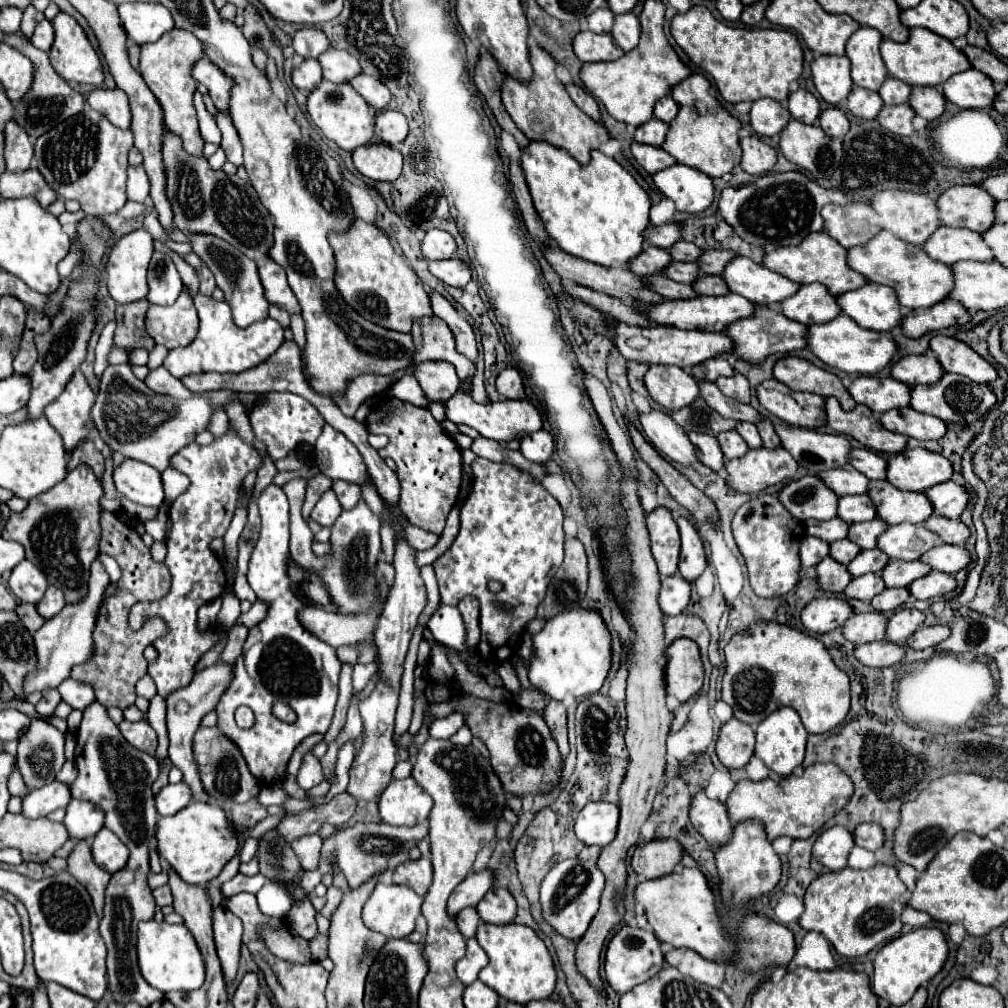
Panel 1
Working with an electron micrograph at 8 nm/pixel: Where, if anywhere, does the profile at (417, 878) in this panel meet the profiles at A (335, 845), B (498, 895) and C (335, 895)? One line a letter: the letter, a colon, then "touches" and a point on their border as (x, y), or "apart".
A: touches (398, 865)
B: apart
C: apart

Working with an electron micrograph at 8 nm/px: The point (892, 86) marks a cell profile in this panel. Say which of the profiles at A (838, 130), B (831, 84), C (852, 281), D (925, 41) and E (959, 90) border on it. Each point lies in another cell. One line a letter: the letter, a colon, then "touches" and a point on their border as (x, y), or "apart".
A: apart
B: apart
C: apart
D: touches (900, 80)
E: apart

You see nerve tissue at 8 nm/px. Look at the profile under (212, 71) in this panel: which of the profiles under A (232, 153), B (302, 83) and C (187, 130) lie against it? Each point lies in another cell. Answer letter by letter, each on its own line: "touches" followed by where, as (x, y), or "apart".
A: touches (224, 112)
B: apart
C: touches (192, 69)

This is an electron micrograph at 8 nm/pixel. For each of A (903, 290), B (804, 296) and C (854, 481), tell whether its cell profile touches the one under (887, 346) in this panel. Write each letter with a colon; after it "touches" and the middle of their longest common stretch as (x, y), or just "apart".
A: apart
B: touches (823, 322)
C: apart

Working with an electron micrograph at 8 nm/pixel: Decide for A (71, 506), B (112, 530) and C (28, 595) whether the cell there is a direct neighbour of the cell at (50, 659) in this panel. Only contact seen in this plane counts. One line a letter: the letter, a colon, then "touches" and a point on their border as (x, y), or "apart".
A: touches (87, 585)
B: touches (93, 633)
C: apart

